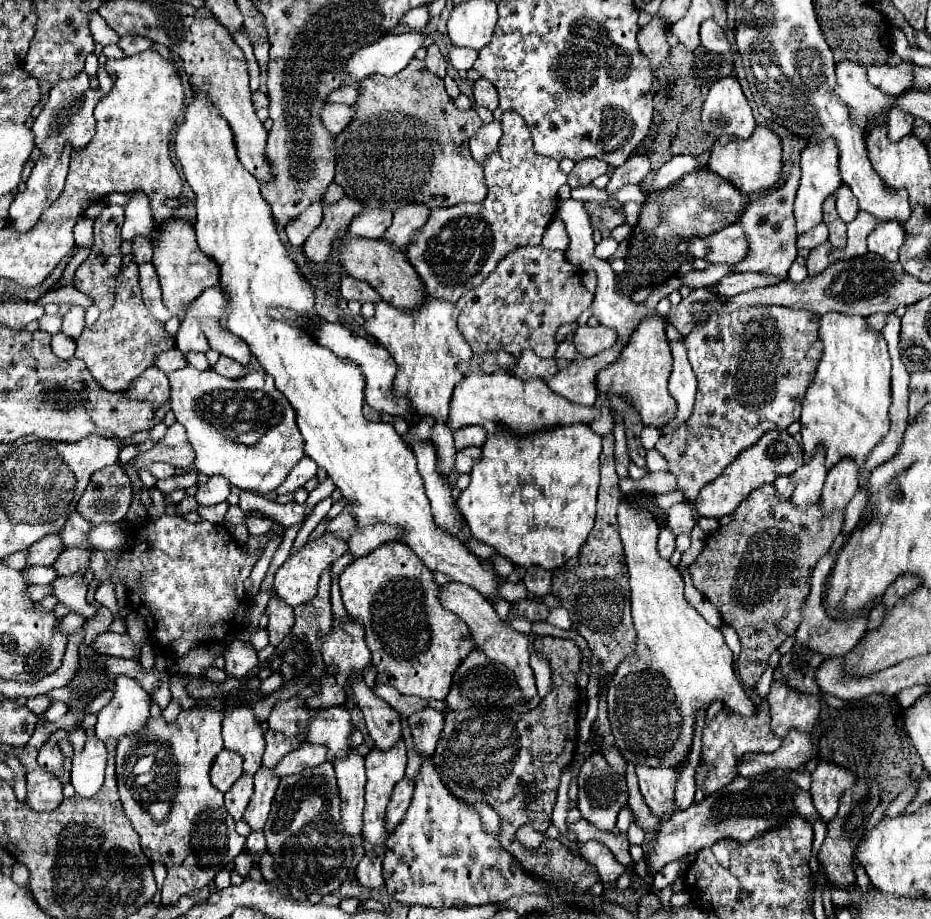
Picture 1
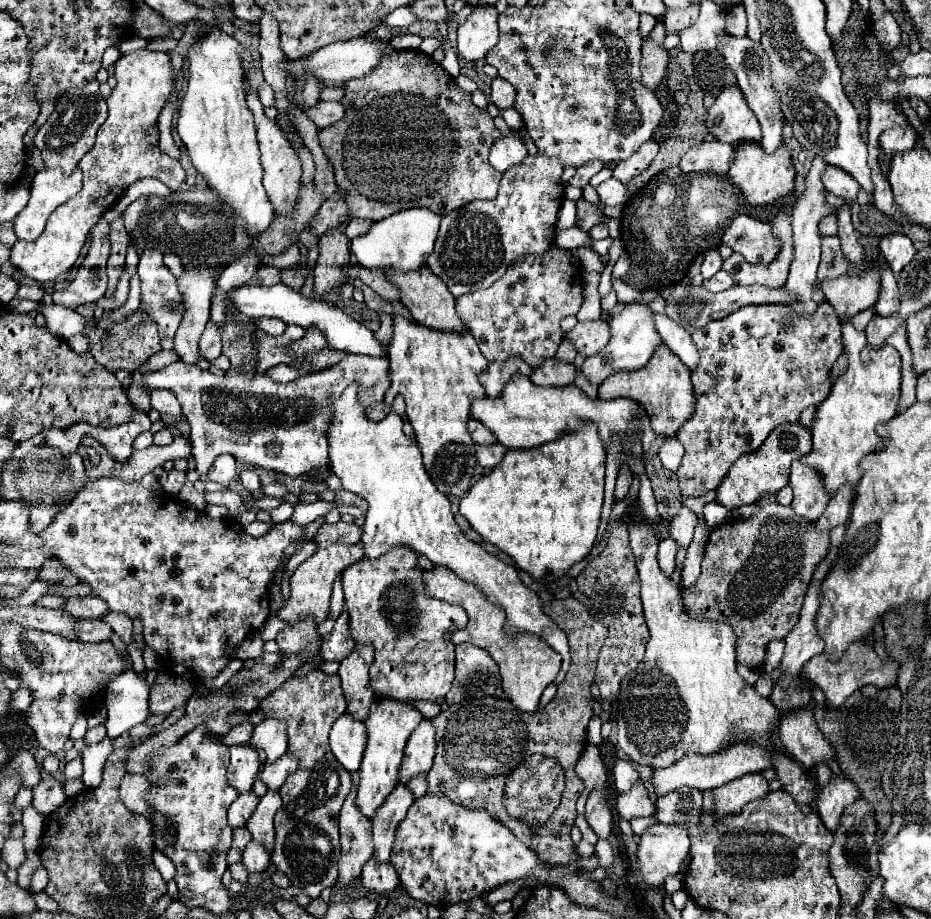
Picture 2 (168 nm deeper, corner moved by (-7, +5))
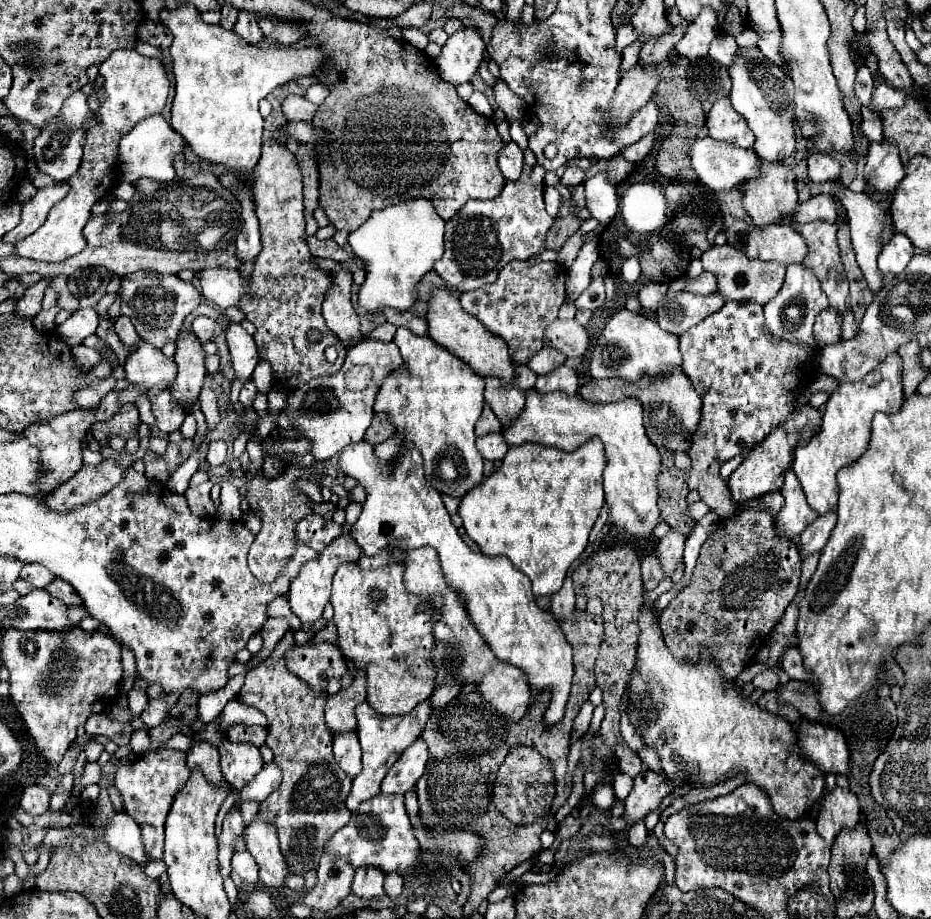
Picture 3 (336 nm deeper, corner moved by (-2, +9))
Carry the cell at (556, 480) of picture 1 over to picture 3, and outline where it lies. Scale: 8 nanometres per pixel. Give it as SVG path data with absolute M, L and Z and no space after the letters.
M599 437L589 439L571 453L539 443L523 443L519 447L509 447L501 469L461 499L459 515L463 517L463 527L485 555L509 557L511 563L517 565L517 569L531 579L535 597L551 595L559 591L569 565L587 547L591 527L605 499L601 479L603 465L603 443L599 441Z

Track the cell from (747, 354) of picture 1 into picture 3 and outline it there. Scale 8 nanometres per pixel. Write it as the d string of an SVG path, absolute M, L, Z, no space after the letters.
M727 301L721 311L679 337L683 353L681 367L703 399L701 421L687 449L691 459L691 467L685 471L687 487L699 491L701 499L719 517L725 519L737 513L737 503L731 501L727 483L719 479L719 467L741 455L747 447L761 443L769 431L795 409L795 401L803 391L803 377L813 373L815 351L819 353L819 349L841 341L835 309L829 307L817 315L813 337L817 347L775 341L775 337L767 333L763 307L755 305L755 301Z

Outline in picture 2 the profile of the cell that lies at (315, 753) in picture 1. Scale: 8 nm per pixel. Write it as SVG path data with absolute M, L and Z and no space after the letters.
M284 755L284 757L280 757L278 761L274 761L274 763L266 763L264 767L262 767L262 771L260 771L260 779L264 781L264 785L268 787L268 789L280 789L282 785L284 785L284 781L286 781L286 777L290 775L290 773L294 773L298 769L298 761L296 761L296 757L292 757L292 755Z

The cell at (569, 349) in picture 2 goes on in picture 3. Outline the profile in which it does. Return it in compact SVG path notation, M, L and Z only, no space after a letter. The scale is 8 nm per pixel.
M543 347L529 363L527 367L531 367L537 375L543 375L543 373L549 373L553 369L557 369L559 365L565 363L565 357L563 353L559 353L557 349L551 349L551 347Z

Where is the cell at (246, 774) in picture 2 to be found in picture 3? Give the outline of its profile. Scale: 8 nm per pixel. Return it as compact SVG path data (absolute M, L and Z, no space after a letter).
M223 739L217 749L221 755L221 773L233 789L243 789L263 767L261 753L255 745Z

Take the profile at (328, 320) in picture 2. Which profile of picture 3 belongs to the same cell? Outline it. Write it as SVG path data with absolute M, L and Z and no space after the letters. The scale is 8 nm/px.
M203 269L197 273L201 279L201 287L203 287L203 297L217 305L219 309L231 309L231 307L241 307L241 299L247 295L247 281L239 275L239 271L235 269Z

